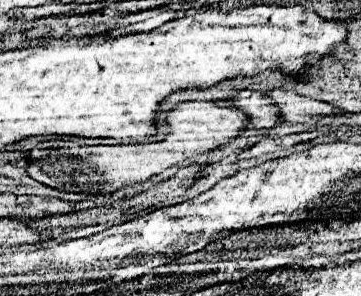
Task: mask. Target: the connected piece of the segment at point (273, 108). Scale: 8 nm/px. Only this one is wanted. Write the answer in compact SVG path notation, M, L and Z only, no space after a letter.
M251 91L251 93L241 93L243 97L251 97L253 101L249 103L251 107L245 107L247 113L251 115L251 127L257 129L271 129L277 127L281 123L281 115L279 115L279 107L277 103L273 103L265 93L261 91Z

